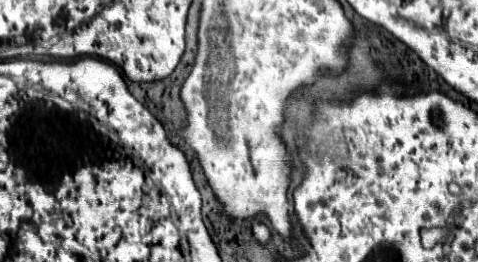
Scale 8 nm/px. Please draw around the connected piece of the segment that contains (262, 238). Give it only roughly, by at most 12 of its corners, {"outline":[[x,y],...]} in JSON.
{"outline":[[252,219],[252,235],[266,245],[272,239],[270,229]]}

